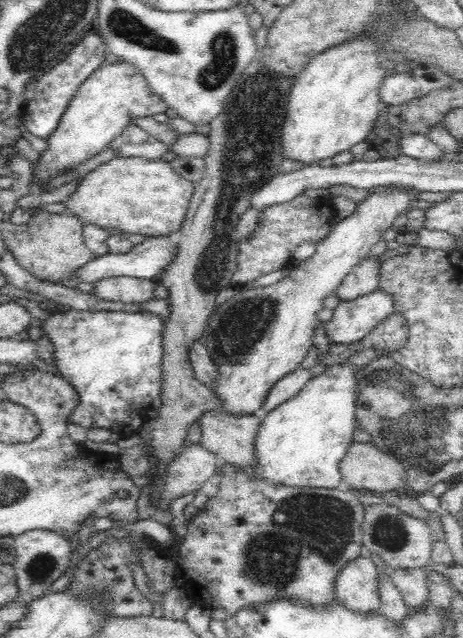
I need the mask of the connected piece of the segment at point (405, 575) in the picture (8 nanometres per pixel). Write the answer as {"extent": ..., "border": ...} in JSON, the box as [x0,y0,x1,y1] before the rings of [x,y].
{"extent":[391,568,430,612],"border":[[[396,568],[391,575],[393,584],[399,589],[409,610],[417,612],[425,608],[425,604],[430,603],[427,578],[423,568]]]}

